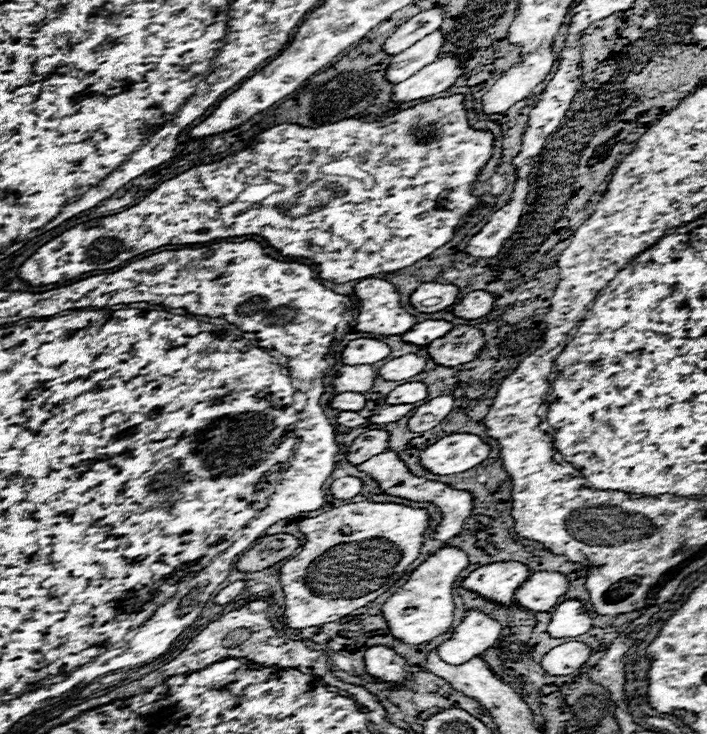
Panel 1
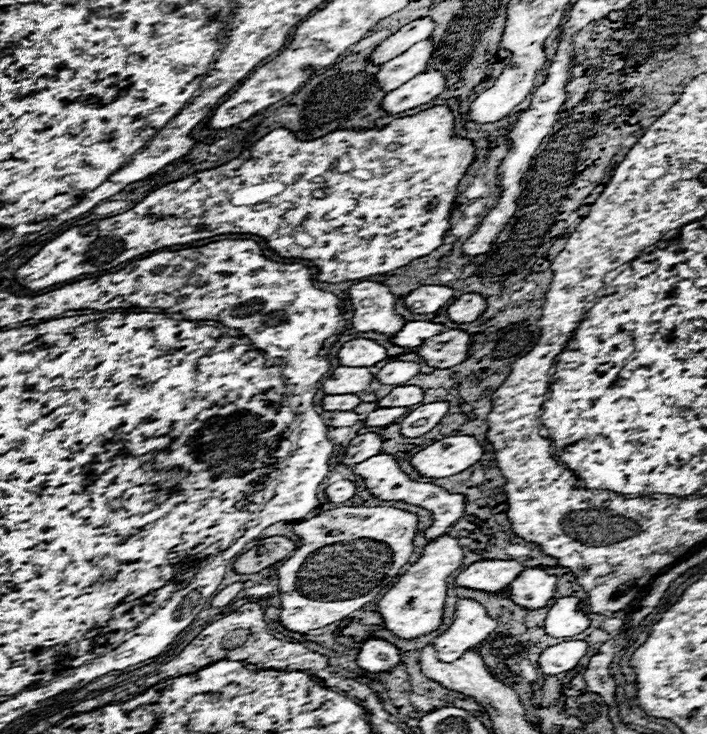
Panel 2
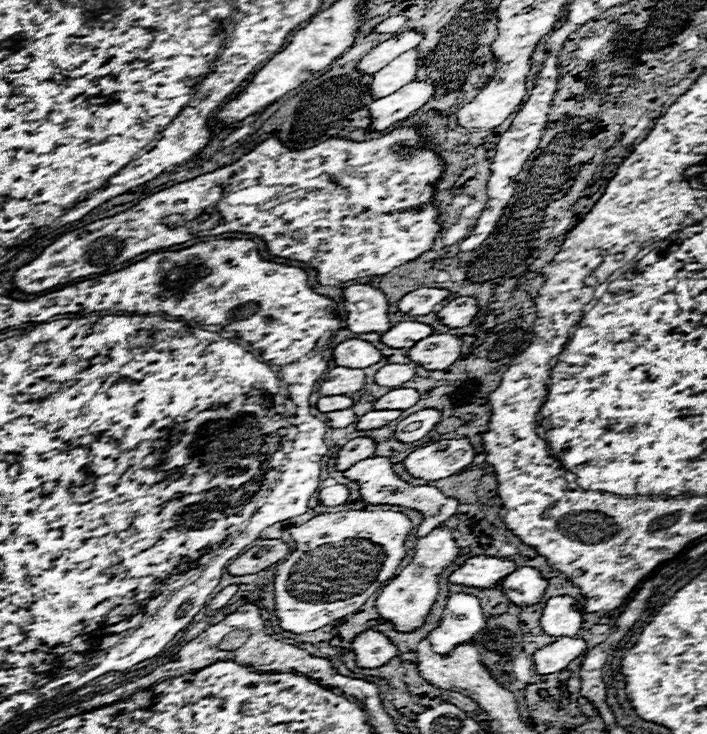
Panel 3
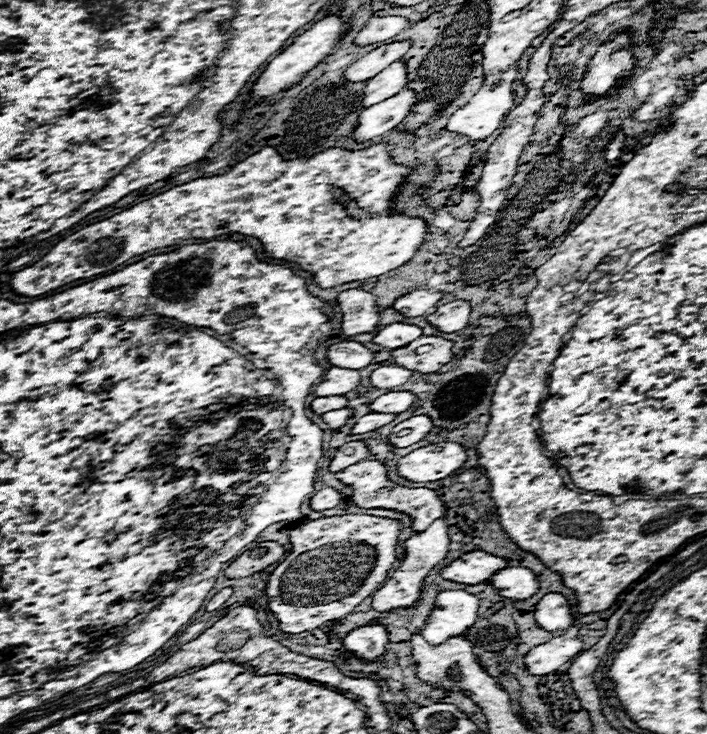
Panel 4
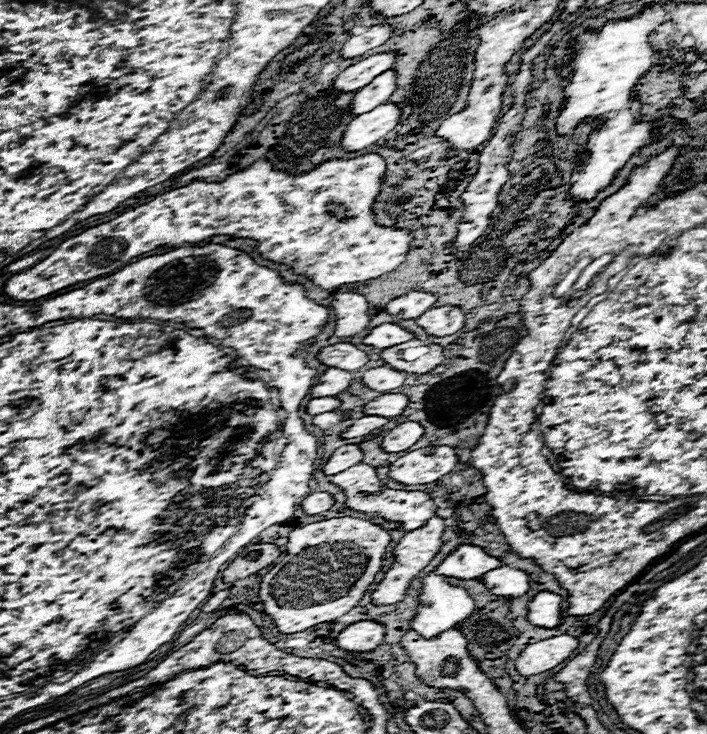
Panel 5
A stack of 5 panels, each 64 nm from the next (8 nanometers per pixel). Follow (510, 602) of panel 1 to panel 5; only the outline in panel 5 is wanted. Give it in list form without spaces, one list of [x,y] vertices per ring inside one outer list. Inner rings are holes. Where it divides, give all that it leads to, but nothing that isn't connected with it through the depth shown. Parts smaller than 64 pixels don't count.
[[[460,546],[456,548],[434,572],[446,578],[458,580],[480,580],[486,572],[500,568],[500,558],[486,554],[478,546]]]

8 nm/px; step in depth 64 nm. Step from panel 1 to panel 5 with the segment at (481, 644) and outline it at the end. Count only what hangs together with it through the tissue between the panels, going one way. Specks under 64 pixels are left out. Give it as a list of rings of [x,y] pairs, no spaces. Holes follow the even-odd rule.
[[[428,574],[422,578],[422,606],[418,608],[418,614],[412,622],[412,628],[416,632],[420,632],[424,638],[436,638],[440,636],[442,632],[450,630],[450,628],[458,628],[460,624],[464,624],[476,610],[476,604],[474,604],[474,598],[458,588],[458,586],[450,586],[446,582],[444,576],[438,576],[438,574]]]

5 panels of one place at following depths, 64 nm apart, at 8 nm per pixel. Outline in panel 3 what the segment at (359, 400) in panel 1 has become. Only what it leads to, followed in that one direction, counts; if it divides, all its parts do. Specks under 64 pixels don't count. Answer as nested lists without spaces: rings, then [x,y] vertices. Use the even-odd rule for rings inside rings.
[[[322,396],[316,404],[320,412],[334,412],[334,410],[346,410],[352,408],[354,400],[350,396]]]

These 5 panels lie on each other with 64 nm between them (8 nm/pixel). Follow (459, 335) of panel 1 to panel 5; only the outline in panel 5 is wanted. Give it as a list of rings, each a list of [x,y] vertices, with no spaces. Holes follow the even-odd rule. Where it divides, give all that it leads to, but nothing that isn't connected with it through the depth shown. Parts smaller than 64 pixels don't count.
[[[418,338],[380,350],[386,366],[412,372],[412,374],[426,374],[440,366],[440,360],[444,360],[444,348],[432,342],[422,342]]]

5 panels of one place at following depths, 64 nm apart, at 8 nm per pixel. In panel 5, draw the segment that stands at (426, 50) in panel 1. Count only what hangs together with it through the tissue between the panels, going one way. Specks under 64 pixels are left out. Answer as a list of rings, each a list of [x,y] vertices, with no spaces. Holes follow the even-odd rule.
[[[394,68],[382,72],[380,76],[376,76],[370,84],[366,84],[364,88],[358,90],[358,94],[352,100],[352,114],[364,114],[384,102],[390,100],[392,92],[396,90],[396,72]]]

